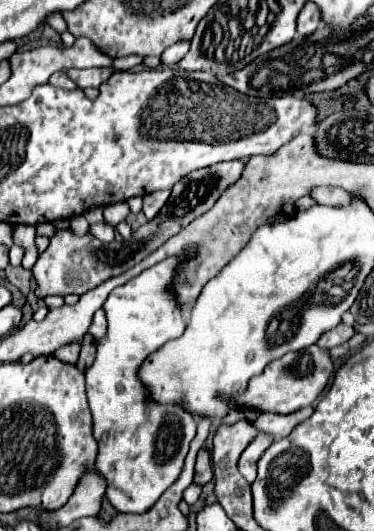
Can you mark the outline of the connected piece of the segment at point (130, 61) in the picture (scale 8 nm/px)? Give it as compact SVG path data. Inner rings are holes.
M125 56L125 58L115 58L113 60L113 68L115 70L129 70L129 68L135 68L143 64L143 58L141 56Z

